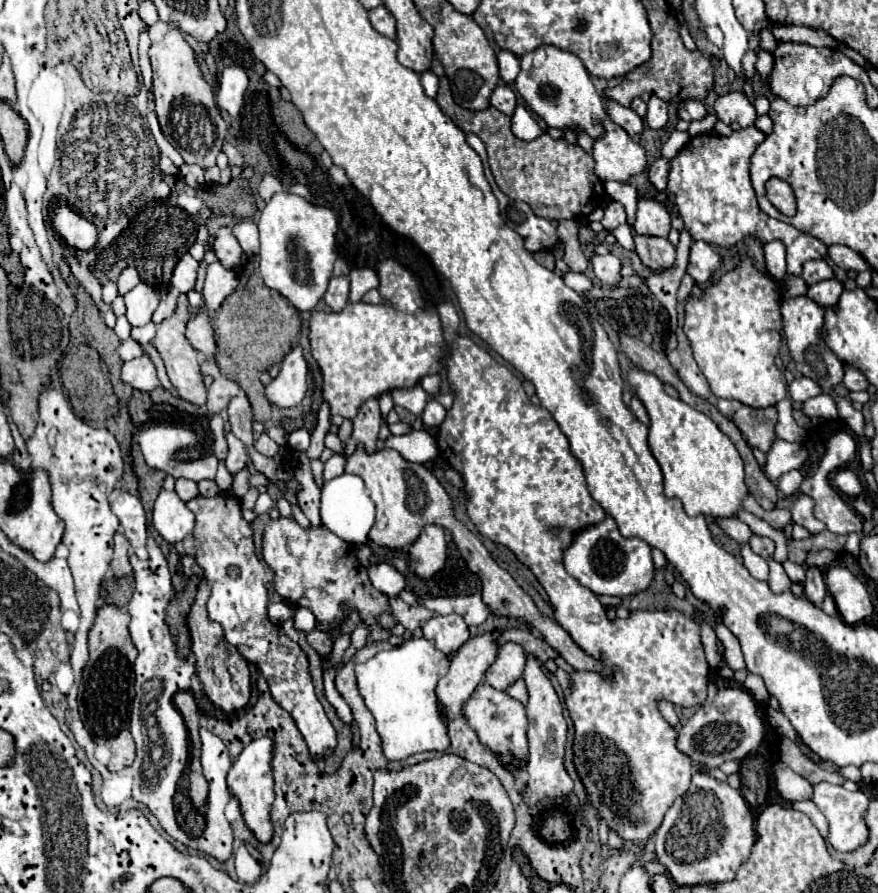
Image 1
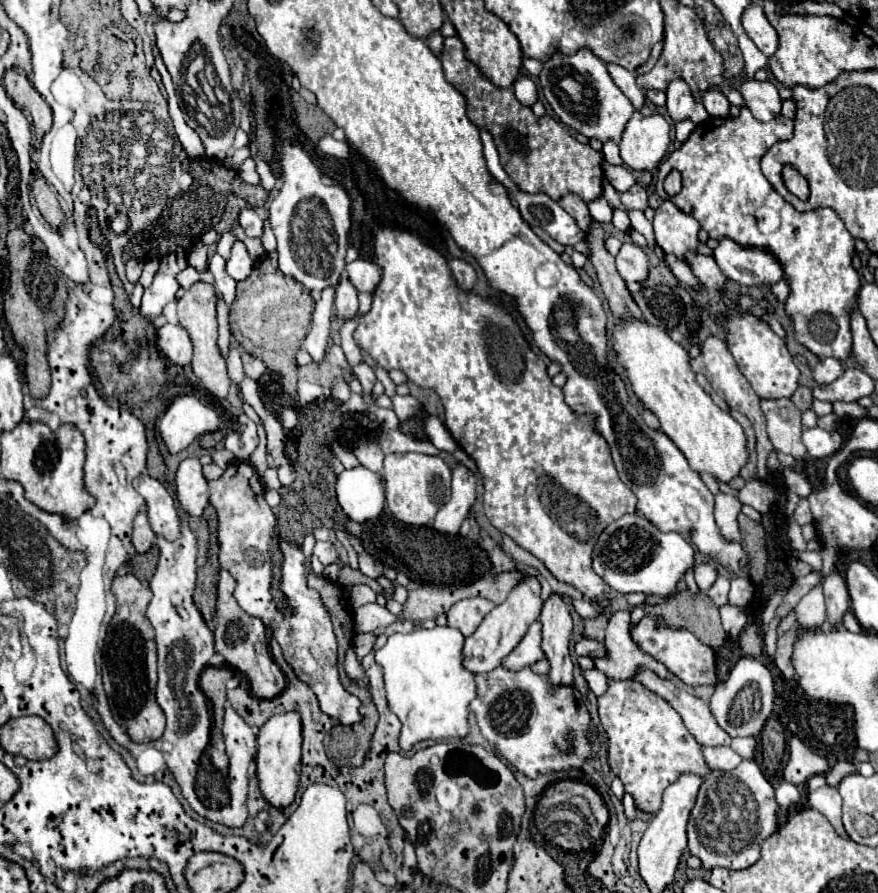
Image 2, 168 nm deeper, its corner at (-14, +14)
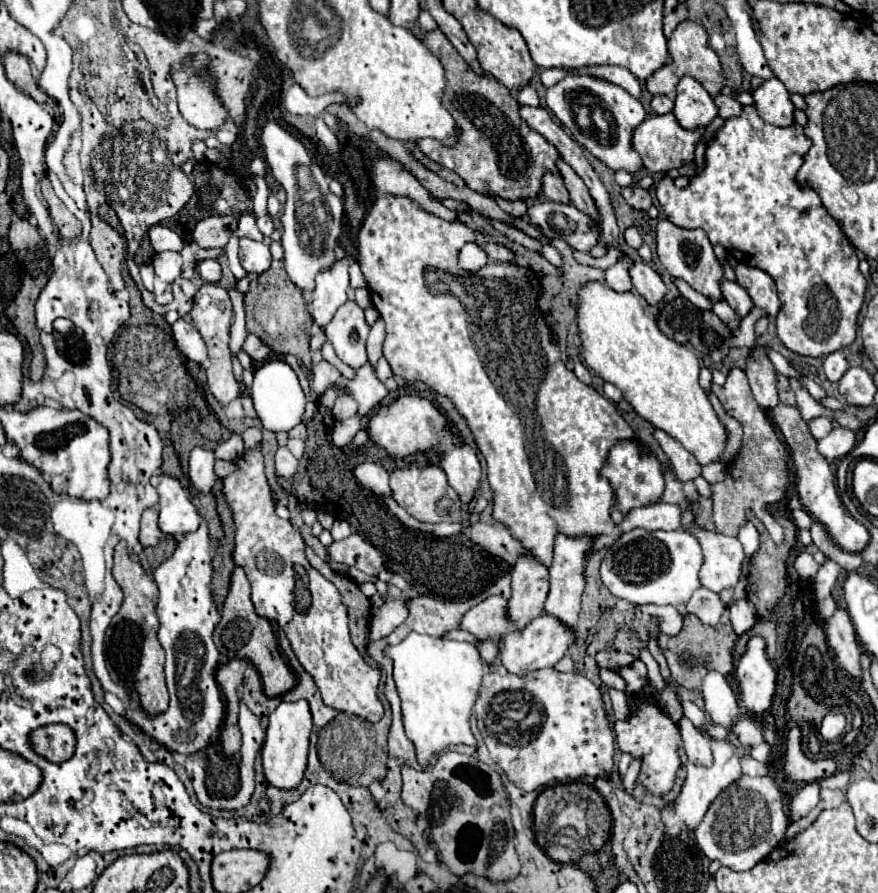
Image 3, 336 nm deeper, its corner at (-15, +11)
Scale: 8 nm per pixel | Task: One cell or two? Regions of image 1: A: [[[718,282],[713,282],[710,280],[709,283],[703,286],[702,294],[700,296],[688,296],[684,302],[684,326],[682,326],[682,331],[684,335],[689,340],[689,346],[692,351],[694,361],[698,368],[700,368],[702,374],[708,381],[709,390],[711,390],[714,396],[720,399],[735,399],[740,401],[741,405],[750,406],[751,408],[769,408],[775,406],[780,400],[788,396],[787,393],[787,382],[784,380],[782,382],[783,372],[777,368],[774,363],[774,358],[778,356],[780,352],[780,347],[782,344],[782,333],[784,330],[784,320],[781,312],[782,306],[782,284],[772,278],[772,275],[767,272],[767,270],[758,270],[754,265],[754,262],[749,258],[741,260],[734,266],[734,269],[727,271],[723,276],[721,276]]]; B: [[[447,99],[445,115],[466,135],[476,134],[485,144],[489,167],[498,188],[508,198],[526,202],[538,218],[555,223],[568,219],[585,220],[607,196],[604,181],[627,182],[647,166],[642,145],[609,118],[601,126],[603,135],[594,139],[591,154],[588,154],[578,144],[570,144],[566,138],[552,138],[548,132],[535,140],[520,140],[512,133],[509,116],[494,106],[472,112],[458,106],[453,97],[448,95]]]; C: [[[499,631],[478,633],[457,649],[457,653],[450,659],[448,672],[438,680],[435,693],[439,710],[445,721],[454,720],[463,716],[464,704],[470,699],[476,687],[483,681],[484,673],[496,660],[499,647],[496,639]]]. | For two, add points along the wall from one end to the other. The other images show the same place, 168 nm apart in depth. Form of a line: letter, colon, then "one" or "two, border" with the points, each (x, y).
A: one
B: two, border (591, 154), (593, 172), (603, 181)
C: one

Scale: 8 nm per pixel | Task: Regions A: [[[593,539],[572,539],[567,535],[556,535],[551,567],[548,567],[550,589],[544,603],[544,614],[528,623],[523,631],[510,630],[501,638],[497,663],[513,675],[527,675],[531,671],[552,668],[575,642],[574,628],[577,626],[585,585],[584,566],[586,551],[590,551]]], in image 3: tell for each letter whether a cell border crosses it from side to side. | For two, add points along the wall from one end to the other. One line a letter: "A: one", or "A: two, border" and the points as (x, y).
A: two, border (544, 614), (554, 616), (572, 631)

